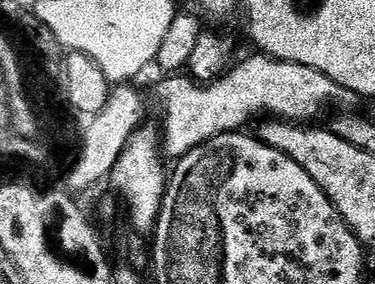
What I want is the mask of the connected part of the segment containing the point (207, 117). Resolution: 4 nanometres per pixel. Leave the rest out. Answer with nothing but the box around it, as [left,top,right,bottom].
[156,55,357,157]

